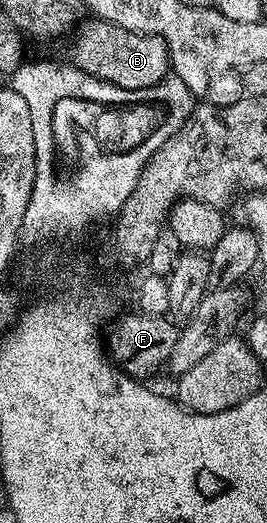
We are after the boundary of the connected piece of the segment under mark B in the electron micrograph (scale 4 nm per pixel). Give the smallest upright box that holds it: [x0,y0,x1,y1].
[70,16,169,90]

